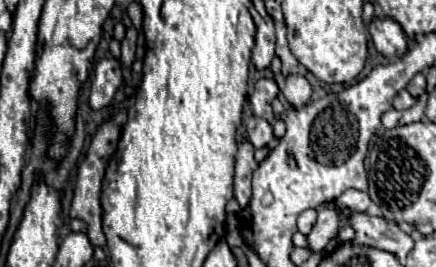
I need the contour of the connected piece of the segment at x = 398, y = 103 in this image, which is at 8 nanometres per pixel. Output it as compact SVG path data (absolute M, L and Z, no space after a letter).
M401 90L401 92L395 96L395 100L393 100L393 108L397 108L397 110L405 110L405 108L415 106L415 102L417 102L415 96L411 96L407 90Z

